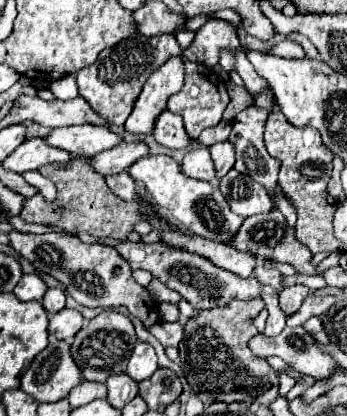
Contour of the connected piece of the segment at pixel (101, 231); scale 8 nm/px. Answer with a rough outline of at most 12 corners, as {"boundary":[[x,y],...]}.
{"boundary":[[78,156],[44,166],[58,196],[26,198],[20,218],[126,240],[138,202],[110,192]]}

